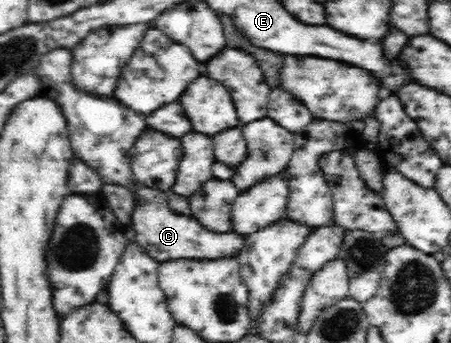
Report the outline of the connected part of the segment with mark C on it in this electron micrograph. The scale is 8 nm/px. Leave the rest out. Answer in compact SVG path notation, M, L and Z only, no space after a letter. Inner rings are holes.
M131 184L134 192L134 201L137 206L133 210L129 221L130 226L136 231L136 244L144 253L151 255L159 263L172 259L219 259L221 256L237 256L244 249L246 236L234 231L214 234L211 230L204 230L200 222L190 216L176 214L168 207L167 193L153 190L143 184Z

